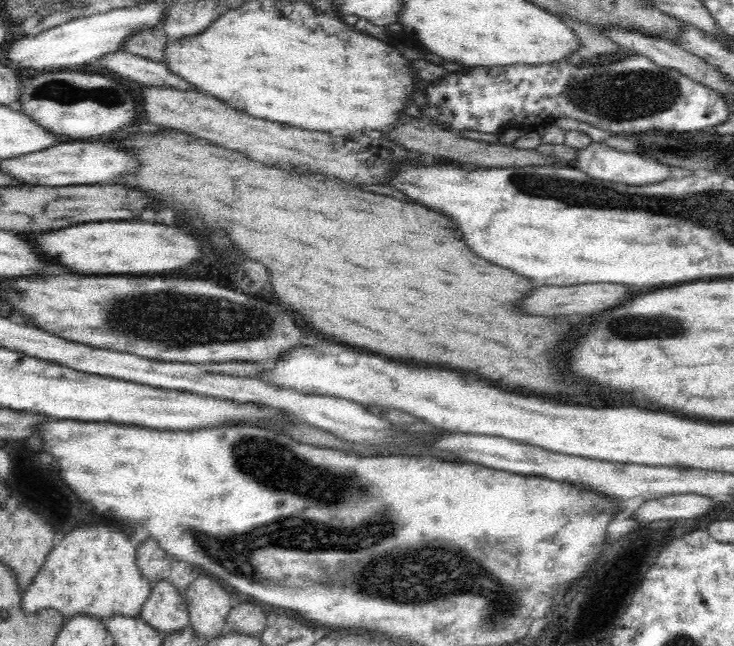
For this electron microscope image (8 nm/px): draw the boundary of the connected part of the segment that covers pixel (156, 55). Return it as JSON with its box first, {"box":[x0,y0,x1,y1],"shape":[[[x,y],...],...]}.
{"box":[121,25,167,62],"shape":[[[160,25],[140,28],[130,32],[122,42],[121,49],[154,62],[164,58],[167,36]]]}

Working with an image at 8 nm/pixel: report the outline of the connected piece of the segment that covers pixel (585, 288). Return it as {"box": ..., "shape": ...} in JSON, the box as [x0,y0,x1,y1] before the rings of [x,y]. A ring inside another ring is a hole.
{"box":[524,283,630,316],"shape":[[[586,283],[578,284],[578,286],[542,286],[532,290],[532,294],[528,294],[528,298],[524,298],[524,310],[528,310],[528,314],[544,314],[544,316],[586,316],[586,314],[594,314],[594,312],[604,312],[608,308],[618,306],[620,302],[624,302],[630,292],[630,288],[626,285],[612,283]]]}

